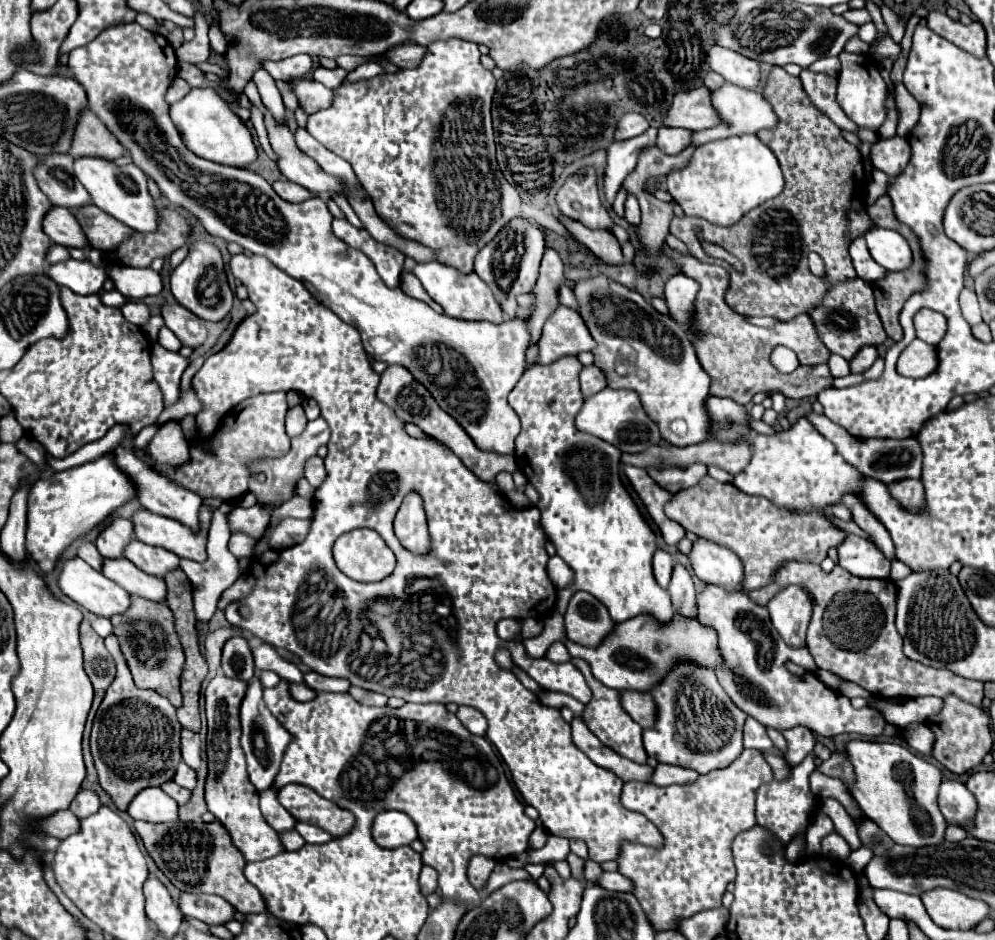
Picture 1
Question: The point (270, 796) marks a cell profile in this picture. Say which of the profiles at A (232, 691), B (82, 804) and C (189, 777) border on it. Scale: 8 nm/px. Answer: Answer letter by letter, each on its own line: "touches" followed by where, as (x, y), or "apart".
A: touches (264, 817)
B: apart
C: apart

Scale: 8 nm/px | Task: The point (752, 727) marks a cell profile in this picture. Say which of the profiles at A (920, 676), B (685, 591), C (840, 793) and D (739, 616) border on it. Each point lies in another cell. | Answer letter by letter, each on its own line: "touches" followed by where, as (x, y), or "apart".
A: apart
B: apart
C: apart
D: touches (757, 720)

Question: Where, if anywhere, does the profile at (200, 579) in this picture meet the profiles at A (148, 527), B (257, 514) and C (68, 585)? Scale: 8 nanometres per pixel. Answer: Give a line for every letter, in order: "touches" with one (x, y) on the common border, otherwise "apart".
A: touches (205, 544)
B: touches (228, 523)
C: apart

